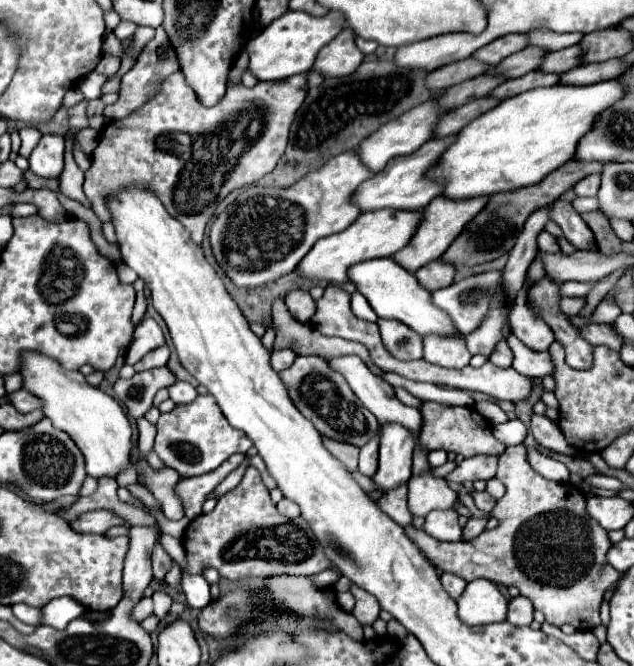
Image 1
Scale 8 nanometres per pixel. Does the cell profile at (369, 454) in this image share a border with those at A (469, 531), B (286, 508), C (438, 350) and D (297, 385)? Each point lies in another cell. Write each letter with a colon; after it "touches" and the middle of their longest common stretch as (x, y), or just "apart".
A: apart
B: apart
C: apart
D: touches (369, 439)

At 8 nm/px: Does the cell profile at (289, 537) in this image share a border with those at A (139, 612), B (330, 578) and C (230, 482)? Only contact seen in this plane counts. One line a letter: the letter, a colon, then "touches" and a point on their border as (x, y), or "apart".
A: apart
B: touches (321, 571)
C: touches (237, 483)

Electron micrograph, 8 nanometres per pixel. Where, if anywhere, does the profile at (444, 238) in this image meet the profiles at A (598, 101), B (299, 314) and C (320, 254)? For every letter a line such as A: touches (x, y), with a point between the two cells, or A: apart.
A: touches (464, 198)
B: apart
C: touches (411, 237)

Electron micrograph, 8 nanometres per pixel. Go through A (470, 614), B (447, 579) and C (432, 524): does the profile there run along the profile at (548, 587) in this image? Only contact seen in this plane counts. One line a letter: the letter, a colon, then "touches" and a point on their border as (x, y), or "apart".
A: touches (482, 578)
B: touches (454, 574)
C: touches (437, 539)

